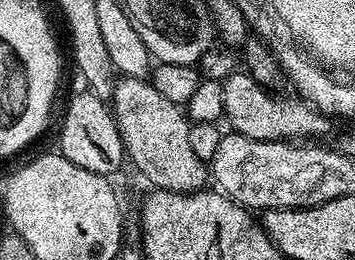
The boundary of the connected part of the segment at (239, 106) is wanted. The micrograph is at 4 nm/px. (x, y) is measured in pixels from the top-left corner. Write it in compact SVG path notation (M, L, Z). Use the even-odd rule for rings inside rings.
M236 71L222 82L224 91L223 114L234 132L258 141L286 141L288 139L319 139L330 131L332 122L319 113L308 101L298 95L282 97L279 91L269 91L268 86L258 85L251 74Z

